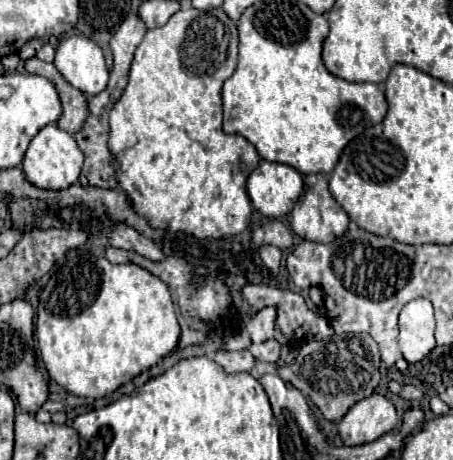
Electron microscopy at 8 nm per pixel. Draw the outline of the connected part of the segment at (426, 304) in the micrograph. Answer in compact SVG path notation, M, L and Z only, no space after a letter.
M414 299L404 305L398 317L400 327L400 351L408 363L418 363L424 359L434 341L434 307L428 299Z

